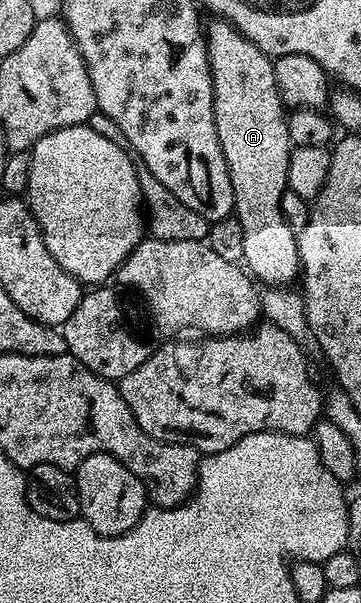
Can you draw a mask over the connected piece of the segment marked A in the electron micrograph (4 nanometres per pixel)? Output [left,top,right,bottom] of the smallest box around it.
[206,17,300,287]

